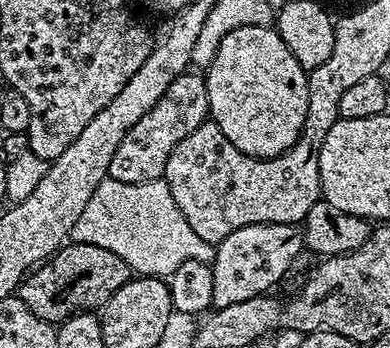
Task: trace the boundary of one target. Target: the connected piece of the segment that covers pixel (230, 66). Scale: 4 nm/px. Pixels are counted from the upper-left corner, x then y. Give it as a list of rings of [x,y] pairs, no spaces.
[[[270,25],[236,27],[236,31],[228,31],[228,35],[224,35],[224,39],[220,39],[216,55],[204,73],[206,90],[210,100],[209,120],[214,121],[216,127],[220,127],[220,131],[224,131],[224,135],[228,135],[228,143],[232,143],[232,147],[240,147],[240,151],[244,151],[253,157],[278,157],[280,154],[288,152],[296,143],[296,139],[302,134],[304,119],[308,115],[308,107],[310,106],[310,92],[306,82],[307,76],[307,70],[302,69],[300,63],[296,63],[292,51],[288,51],[288,47],[284,47],[284,39],[280,39],[277,28]]]

